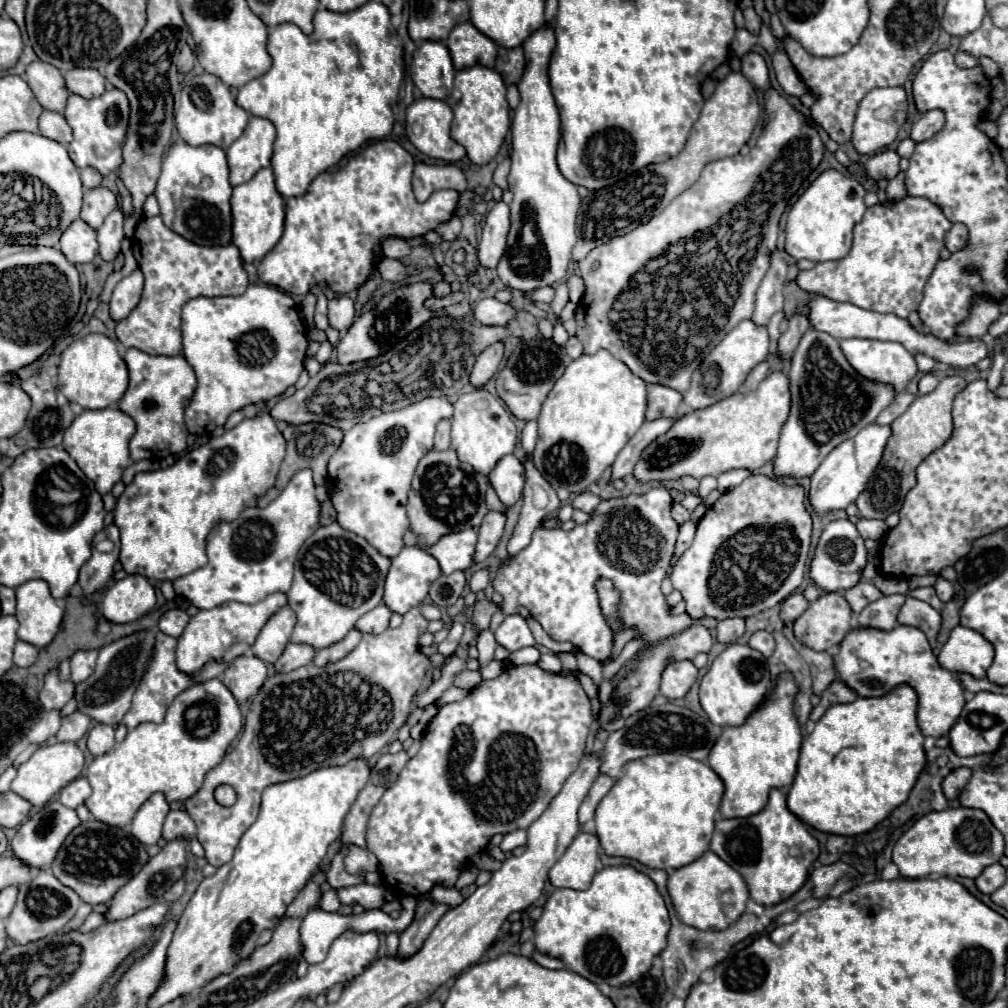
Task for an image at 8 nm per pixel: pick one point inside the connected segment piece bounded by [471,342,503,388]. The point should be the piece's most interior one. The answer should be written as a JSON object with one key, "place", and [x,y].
{"place":[487,362]}

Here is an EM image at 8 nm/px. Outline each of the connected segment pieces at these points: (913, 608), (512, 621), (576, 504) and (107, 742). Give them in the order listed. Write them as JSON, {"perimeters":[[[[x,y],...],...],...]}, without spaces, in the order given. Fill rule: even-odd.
{"perimeters":[[[[907,596],[903,608],[899,610],[897,620],[899,620],[899,624],[923,630],[927,640],[931,642],[931,646],[933,648],[937,646],[937,634],[941,628],[941,614],[935,608],[931,608],[927,602],[921,602],[917,598]]],[[[521,614],[505,616],[501,626],[495,630],[495,640],[497,640],[497,644],[505,646],[509,652],[515,652],[523,646],[535,644],[533,634],[531,634],[531,630],[529,630],[529,626]]],[[[584,492],[575,497],[572,505],[575,509],[581,510],[583,512],[588,510],[588,513],[592,513],[600,501],[601,498],[595,494],[591,492]]],[[[95,724],[87,736],[87,748],[93,756],[103,756],[117,744],[121,742],[115,739],[115,728],[107,724]]]]}

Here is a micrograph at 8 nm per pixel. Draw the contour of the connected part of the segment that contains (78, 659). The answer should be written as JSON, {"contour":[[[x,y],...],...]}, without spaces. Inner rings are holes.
{"contour":[[[77,650],[71,656],[71,680],[75,684],[87,680],[93,674],[97,654],[99,654],[99,650]]]}

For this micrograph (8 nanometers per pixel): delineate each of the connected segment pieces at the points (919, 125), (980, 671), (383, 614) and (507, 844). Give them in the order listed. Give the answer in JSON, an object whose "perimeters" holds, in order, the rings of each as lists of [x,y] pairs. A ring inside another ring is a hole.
{"perimeters":[[[[929,110],[923,114],[923,118],[919,122],[913,124],[913,130],[911,130],[911,138],[915,142],[923,142],[923,140],[929,140],[935,132],[939,132],[939,128],[943,128],[945,124],[945,114],[943,110]]],[[[959,624],[943,644],[939,664],[951,672],[971,672],[975,678],[983,678],[993,656],[993,644],[983,634]]],[[[381,602],[379,606],[375,606],[367,614],[363,614],[357,620],[355,628],[359,628],[363,634],[379,634],[389,626],[389,618],[391,618],[391,610]]],[[[525,830],[509,832],[509,834],[503,838],[503,842],[501,842],[501,850],[503,850],[503,852],[511,852],[511,850],[515,850],[517,846],[523,846],[523,844],[525,844],[525,840],[527,840]]]]}

